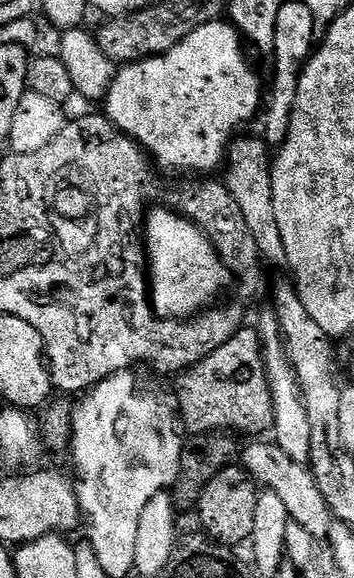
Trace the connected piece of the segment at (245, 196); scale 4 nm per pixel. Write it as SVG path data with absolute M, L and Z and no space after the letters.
M242 134L231 143L228 149L228 155L224 161L224 183L228 194L232 194L232 202L240 206L240 215L244 217L244 223L248 230L252 230L252 238L256 238L256 250L263 261L266 260L274 268L285 269L288 265L288 254L284 250L284 238L280 238L280 225L276 222L276 206L272 206L272 178L270 177L271 159L267 156L268 147L257 135L246 136Z

